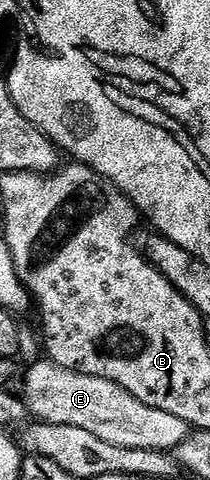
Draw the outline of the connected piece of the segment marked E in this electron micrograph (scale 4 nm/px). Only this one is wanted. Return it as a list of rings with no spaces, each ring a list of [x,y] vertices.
[[[47,359],[34,362],[29,369],[27,366],[22,400],[36,421],[83,427],[85,431],[98,435],[98,439],[114,443],[114,447],[138,447],[166,453],[176,450],[190,432],[190,426],[178,419],[178,415],[146,407],[142,399],[134,399],[134,395],[118,387],[118,383],[58,367]]]

